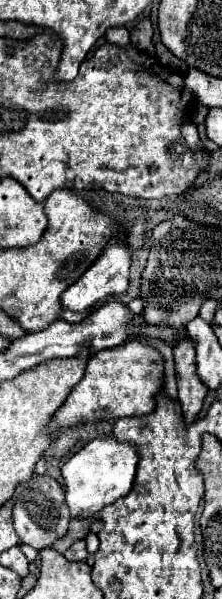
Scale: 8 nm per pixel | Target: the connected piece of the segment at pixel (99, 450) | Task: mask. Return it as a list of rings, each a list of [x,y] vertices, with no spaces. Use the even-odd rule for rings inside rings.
[[[103,437],[87,443],[61,469],[65,503],[71,511],[71,519],[93,517],[103,507],[125,497],[131,491],[135,469],[137,469],[137,453],[133,447],[129,447],[129,443],[119,443],[113,437]]]

